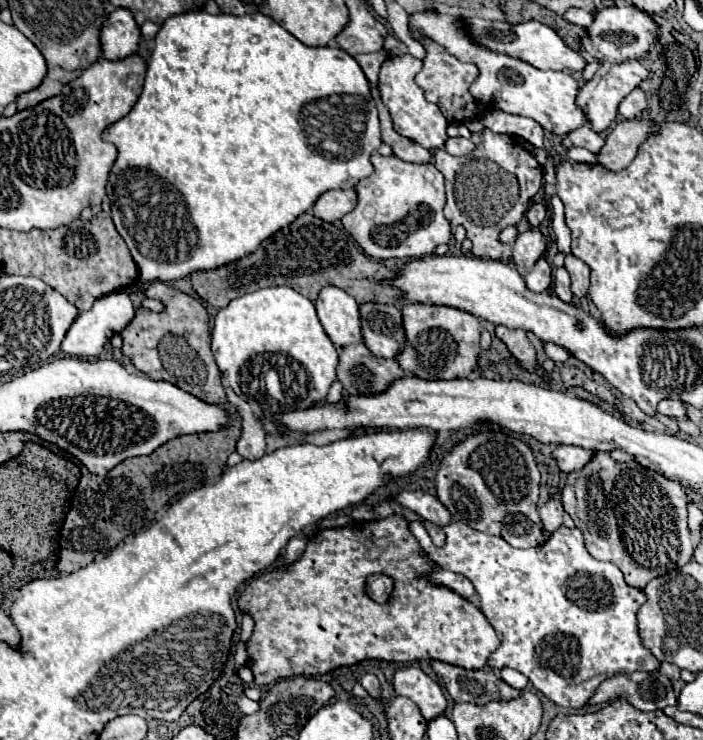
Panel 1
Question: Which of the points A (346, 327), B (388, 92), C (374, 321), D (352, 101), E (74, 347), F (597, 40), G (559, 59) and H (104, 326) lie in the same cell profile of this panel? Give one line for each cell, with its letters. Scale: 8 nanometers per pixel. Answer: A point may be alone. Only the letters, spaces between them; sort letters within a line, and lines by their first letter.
A
B
C
D
E H
F
G

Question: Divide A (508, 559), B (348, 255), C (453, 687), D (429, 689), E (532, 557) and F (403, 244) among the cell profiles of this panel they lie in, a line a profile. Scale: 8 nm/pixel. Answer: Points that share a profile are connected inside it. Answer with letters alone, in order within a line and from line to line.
A E
B
C
D
F

